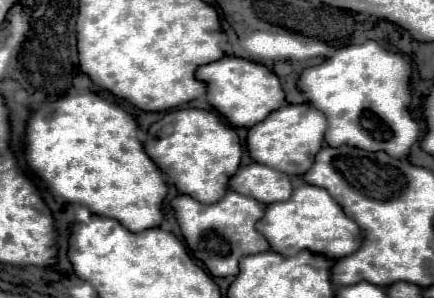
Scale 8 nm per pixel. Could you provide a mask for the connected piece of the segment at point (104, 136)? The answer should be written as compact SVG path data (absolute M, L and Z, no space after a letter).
M82 92L30 114L24 158L58 202L82 204L92 214L112 216L128 230L142 232L160 226L164 218L160 206L168 186L164 174L146 156L136 130L136 120L126 110L94 92Z

